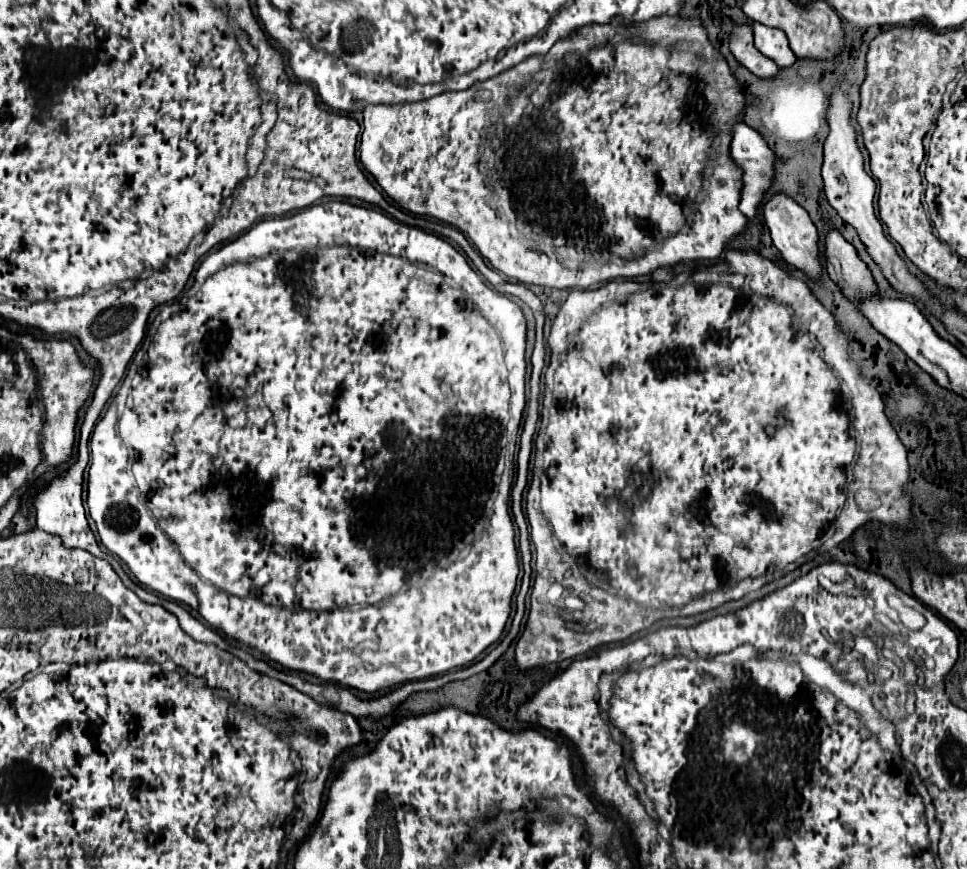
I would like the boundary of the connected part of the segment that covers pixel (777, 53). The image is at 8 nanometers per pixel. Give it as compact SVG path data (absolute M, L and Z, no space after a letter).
M753 24L753 32L755 32L755 48L763 56L771 58L781 68L789 68L795 64L797 56L789 48L785 32L775 30L775 28L767 28L763 24Z

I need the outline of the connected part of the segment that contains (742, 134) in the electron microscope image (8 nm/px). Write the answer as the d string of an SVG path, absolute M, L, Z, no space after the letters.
M737 122L733 126L733 142L731 142L731 156L739 162L739 166L745 170L745 178L743 178L743 194L741 194L741 204L739 210L747 216L747 218L755 218L759 212L759 206L763 204L763 196L767 194L767 190L773 184L775 178L775 152L769 148L769 144L763 140L763 136L759 132L755 132L753 128L749 128L743 122Z

